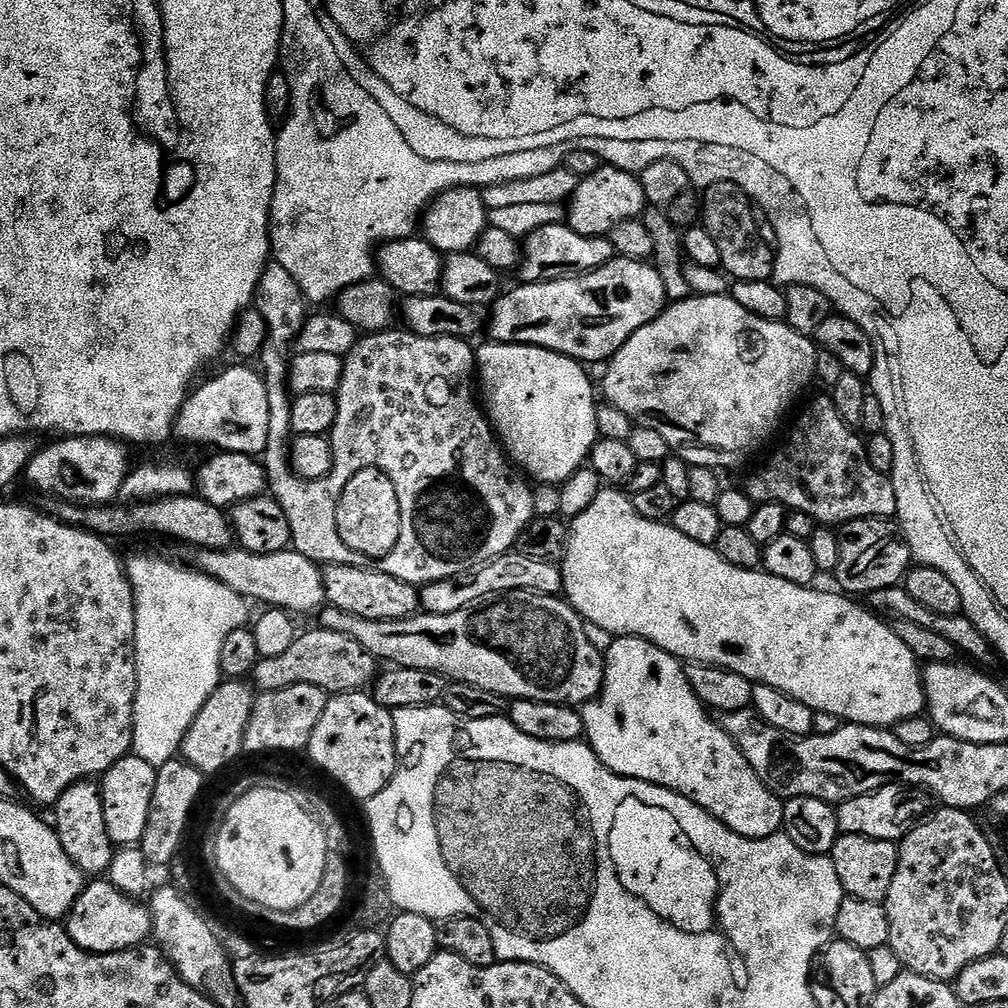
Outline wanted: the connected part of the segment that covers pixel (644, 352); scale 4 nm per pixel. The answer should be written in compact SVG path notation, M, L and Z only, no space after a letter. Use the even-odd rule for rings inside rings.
M693 294L688 297L686 300L677 300L675 302L669 303L667 307L665 307L664 311L660 313L660 315L655 316L651 322L649 322L646 326L642 326L637 330L632 337L629 338L624 345L617 350L616 355L612 357L609 366L609 373L606 376L606 380L602 384L602 390L604 390L603 399L607 401L607 403L613 404L614 406L618 406L620 410L625 412L627 416L632 417L633 421L636 422L651 422L656 426L665 426L664 424L672 424L672 432L670 431L670 444L673 449L676 450L684 450L680 448L684 448L687 444L697 444L700 448L709 448L712 452L725 452L728 456L744 456L747 454L751 448L756 448L760 443L763 442L764 439L767 438L768 435L771 434L772 431L776 428L776 423L779 422L780 419L784 416L784 411L787 410L788 407L792 404L792 399L795 398L796 395L799 394L800 391L803 390L804 387L807 386L808 383L813 383L815 374L816 374L816 353L818 351L817 345L813 343L811 339L807 336L803 336L802 334L798 334L793 330L792 327L787 324L787 322L781 322L778 320L767 320L766 318L758 318L754 314L750 314L746 310L742 310L742 306L738 306L738 302L734 302L731 298L731 295L724 294L724 296L699 296L699 294Z

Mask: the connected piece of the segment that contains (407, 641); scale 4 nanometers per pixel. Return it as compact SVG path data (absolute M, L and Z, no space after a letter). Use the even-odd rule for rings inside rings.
M514 590L487 602L477 602L470 608L454 610L454 614L424 612L397 620L367 620L331 606L325 607L322 615L323 627L362 642L362 646L366 646L377 661L398 668L434 670L448 677L449 681L470 682L470 686L482 686L482 690L490 690L499 696L584 706L600 695L604 684L603 655L590 642L590 638L586 638L584 617L560 596Z

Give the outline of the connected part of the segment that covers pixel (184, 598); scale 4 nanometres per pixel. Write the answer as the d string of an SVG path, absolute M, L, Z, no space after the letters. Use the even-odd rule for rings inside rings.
M132 556L126 560L126 575L136 599L136 701L132 752L156 769L177 759L186 730L190 730L198 710L206 706L206 698L210 698L222 683L218 654L222 654L226 634L249 623L250 604L245 597L205 572L192 568L183 568L164 556Z

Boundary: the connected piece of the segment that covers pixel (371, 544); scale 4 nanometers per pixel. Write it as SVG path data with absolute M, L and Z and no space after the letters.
M366 467L350 478L340 495L335 518L344 544L366 558L370 556L379 560L385 557L401 537L401 506L397 490L380 468Z

